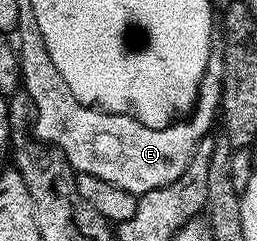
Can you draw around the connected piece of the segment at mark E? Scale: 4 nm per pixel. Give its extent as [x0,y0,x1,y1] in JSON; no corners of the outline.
[18,19,212,195]

